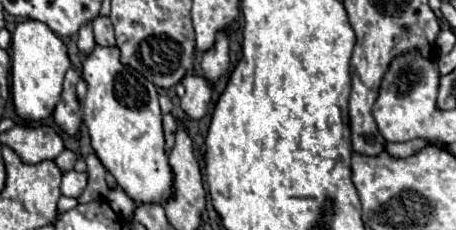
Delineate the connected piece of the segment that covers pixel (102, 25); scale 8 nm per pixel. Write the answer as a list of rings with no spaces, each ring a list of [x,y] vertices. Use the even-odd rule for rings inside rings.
[[[96,17],[96,21],[92,23],[94,29],[94,41],[100,47],[114,47],[114,27],[110,23],[108,17]]]

